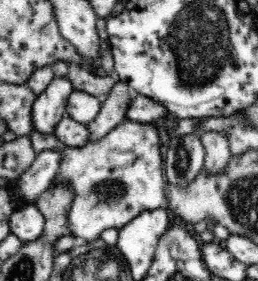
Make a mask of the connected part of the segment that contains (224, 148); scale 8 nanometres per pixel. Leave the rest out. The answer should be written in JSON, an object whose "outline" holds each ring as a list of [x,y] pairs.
{"outline":[[[209,131],[202,134],[201,143],[205,150],[203,169],[206,170],[206,174],[223,174],[226,166],[232,161],[229,141],[223,137],[222,132]]]}

